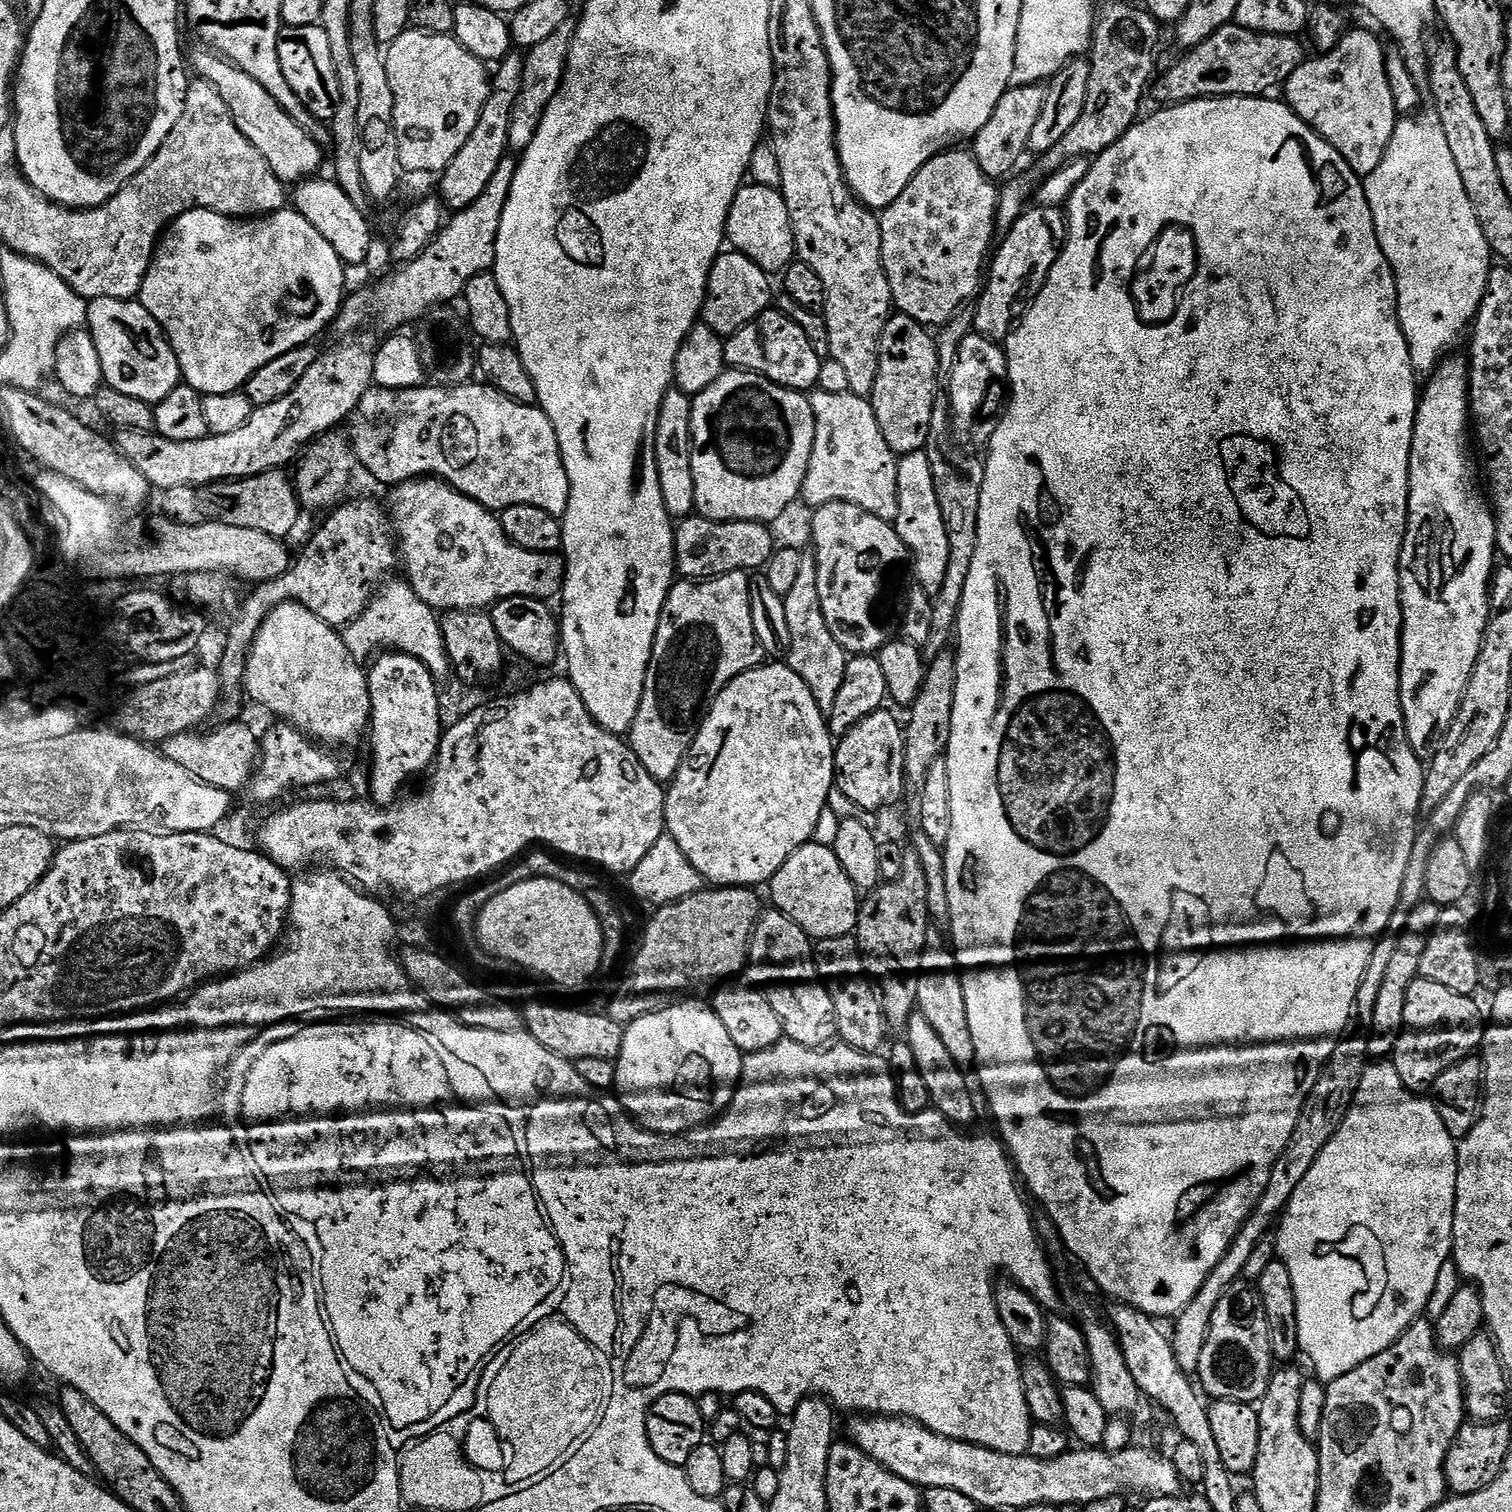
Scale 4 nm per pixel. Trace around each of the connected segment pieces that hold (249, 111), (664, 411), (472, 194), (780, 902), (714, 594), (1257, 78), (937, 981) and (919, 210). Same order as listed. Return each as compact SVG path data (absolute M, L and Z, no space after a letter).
M200 51L204 52L196 52L193 56L191 53L191 71L199 79L208 80L222 94L238 130L242 130L242 134L246 134L246 138L255 146L258 154L266 158L272 173L285 186L295 186L315 177L319 173L316 171L319 170L324 156L326 160L326 152L322 145L302 126L298 126L298 122L294 122L294 118L290 118L290 114L286 114L286 110L282 110L282 106L278 106L278 102L274 102L274 98L270 98L270 94L266 94L266 90L262 90L262 86L258 86L254 78L250 78L250 74L246 74L231 60L225 60L215 51Z
M668 391L660 407L656 427L658 482L662 486L662 498L669 517L676 522L696 512L692 469L692 401L693 397L687 396L685 392Z
M513 50L491 73L486 106L482 106L482 114L478 118L478 126L474 126L474 134L466 138L466 146L462 146L458 154L454 154L450 166L446 166L439 177L441 180L438 195L449 209L459 210L478 202L478 198L482 198L482 190L486 190L490 178L494 175L494 170L498 170L498 162L502 162L502 158L509 155L510 118L514 102L522 88L524 59L519 51Z
M809 842L794 850L794 854L782 862L782 870L774 874L771 888L771 907L802 926L813 941L855 933L862 900L850 878L846 878L846 870L842 870L842 862L838 862L831 846Z
M731 572L725 576L713 576L711 580L699 582L681 579L679 582L673 583L672 589L668 591L668 597L658 622L658 630L650 654L650 666L646 670L642 702L638 706L638 714L634 718L632 729L626 734L627 743L630 745L632 753L638 758L638 762L642 762L642 766L646 766L646 770L650 770L650 774L654 779L661 782L671 782L678 774L678 770L694 742L696 732L700 729L701 719L707 714L708 707L714 702L714 698L718 698L720 691L734 678L738 678L744 672L749 672L751 668L760 667L761 664L765 663L765 660L766 653L754 634L754 617L750 614L750 576L748 572Z
M1231 23L1222 26L1206 42L1187 49L1177 64L1168 68L1164 77L1157 79L1154 84L1156 96L1164 106L1184 104L1188 100L1210 100L1214 96L1259 96L1263 97L1271 88L1279 89L1302 66L1306 59L1303 39L1300 36L1279 36L1278 34L1262 34L1254 30L1246 30L1241 24Z
M929 931L926 947L922 954L920 971L915 977L918 982L916 1007L919 1012L926 1014L930 1026L934 1026L938 1039L945 1044L946 1050L954 1057L954 1062L961 1066L976 1064L974 1050L974 1034L970 1034L970 1018L966 1014L966 994L964 993L964 978L956 963L956 953L945 940L936 933Z
M960 151L939 152L930 158L930 162L923 164L914 178L910 178L906 190L902 190L902 194L879 213L882 262L890 282L895 311L925 326L947 324L967 305L964 303L968 299L971 301L981 291L986 265L994 248L992 236L997 235L996 207L1000 197L997 185L984 173L982 166L978 166L971 151Z

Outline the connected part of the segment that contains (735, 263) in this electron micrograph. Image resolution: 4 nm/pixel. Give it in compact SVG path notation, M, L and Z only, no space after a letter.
M735 250L721 251L720 257L716 259L710 270L702 313L703 323L713 328L722 338L733 336L735 332L742 330L742 326L746 326L751 320L758 318L758 314L769 311L771 304L768 303L772 300L772 284L768 280L771 280L769 273L762 271L753 260L746 258L741 252Z

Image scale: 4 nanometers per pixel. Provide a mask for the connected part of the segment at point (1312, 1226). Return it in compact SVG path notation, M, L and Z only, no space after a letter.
M1372 1062L1362 1074L1362 1082L1358 1086L1358 1094L1334 1138L1326 1142L1322 1154L1318 1154L1318 1162L1310 1166L1310 1174L1302 1178L1298 1190L1290 1198L1284 1215L1278 1221L1274 1232L1276 1241L1276 1255L1290 1270L1291 1281L1294 1286L1294 1298L1298 1306L1298 1342L1300 1352L1308 1355L1312 1363L1315 1379L1321 1382L1337 1380L1342 1374L1350 1374L1354 1366L1362 1366L1362 1362L1370 1362L1382 1350L1386 1350L1403 1332L1425 1315L1424 1307L1428 1304L1427 1315L1435 1318L1446 1310L1450 1298L1458 1294L1462 1286L1459 1270L1449 1266L1452 1260L1452 1239L1454 1238L1454 1206L1456 1205L1456 1187L1458 1186L1458 1147L1457 1137L1446 1130L1446 1122L1442 1122L1440 1112L1435 1103L1423 1095L1411 1092L1398 1078L1398 1070L1390 1062Z

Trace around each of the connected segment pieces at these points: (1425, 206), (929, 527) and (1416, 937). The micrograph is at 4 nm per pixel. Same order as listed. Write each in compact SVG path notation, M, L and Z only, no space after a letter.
M1428 106L1423 110L1417 111L1415 114L1409 115L1407 118L1397 119L1396 125L1394 126L1394 134L1390 138L1390 146L1386 146L1386 154L1382 154L1382 162L1380 165L1371 172L1369 176L1363 177L1364 181L1364 193L1366 194L1366 202L1370 206L1370 214L1374 218L1374 230L1378 234L1378 242L1382 246L1382 250L1386 254L1386 258L1390 262L1392 267L1392 273L1396 279L1396 301L1398 302L1398 322L1402 326L1402 334L1406 338L1408 343L1408 349L1410 350L1410 358L1412 359L1412 366L1416 369L1417 373L1420 374L1431 374L1435 372L1437 364L1441 360L1445 359L1449 355L1448 352L1456 343L1460 340L1460 335L1467 333L1469 331L1470 325L1475 321L1476 313L1480 311L1480 304L1484 301L1484 296L1486 294L1486 282L1488 281L1488 276L1491 274L1494 267L1494 253L1490 245L1488 245L1488 239L1486 234L1482 234L1482 226L1478 222L1478 214L1474 214L1474 206L1470 202L1470 194L1466 194L1466 185L1462 182L1462 174L1458 174L1458 165L1454 163L1454 154L1450 151L1450 142L1446 142L1446 130L1442 130L1442 122L1438 118L1435 107Z
M927 451L915 452L899 457L896 465L898 466L898 518L894 521L894 527L902 538L910 560L912 556L915 583L934 598L942 590L942 582L950 566L950 538L946 538L946 522L942 522L942 510L938 507L938 493L934 490L934 474L930 471L930 458Z
M1424 899L1415 908L1408 919L1408 927L1400 935L1398 946L1394 949L1394 955L1386 970L1382 987L1378 993L1378 1002L1374 1005L1374 1022L1372 1023L1372 1036L1368 1040L1368 1054L1372 1058L1391 1057L1396 1048L1396 1040L1404 1029L1406 1018L1406 994L1414 981L1421 979L1420 967L1422 966L1422 954L1426 951L1428 937L1436 931L1440 922L1441 905L1433 900Z

